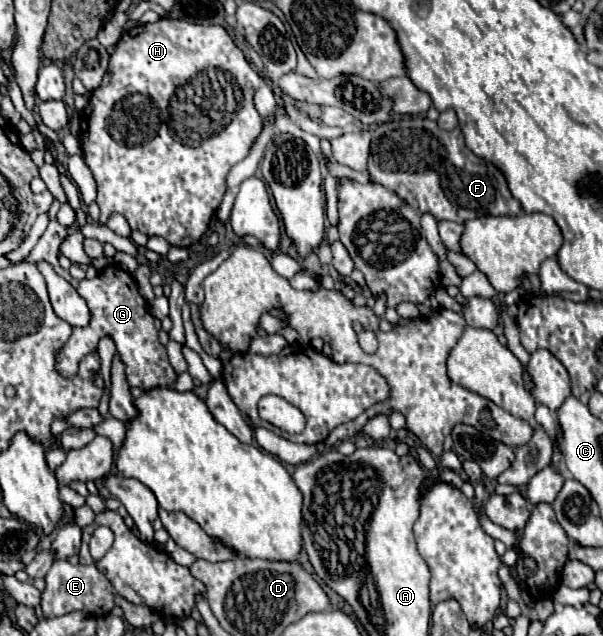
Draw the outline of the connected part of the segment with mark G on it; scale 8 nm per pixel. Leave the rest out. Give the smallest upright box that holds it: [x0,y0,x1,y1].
[56,264,176,390]

